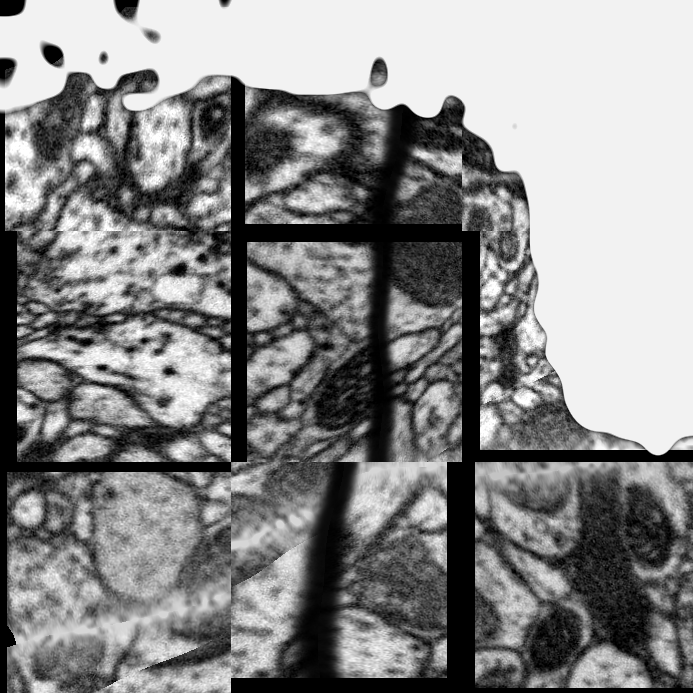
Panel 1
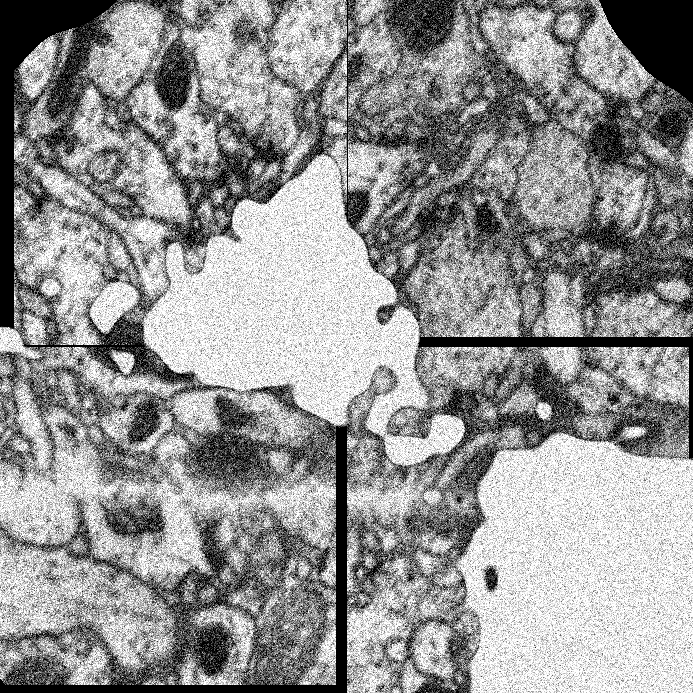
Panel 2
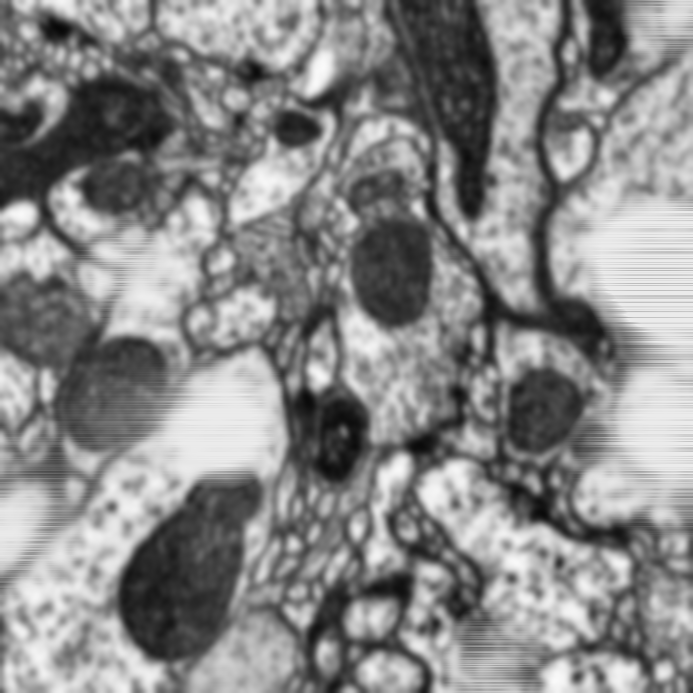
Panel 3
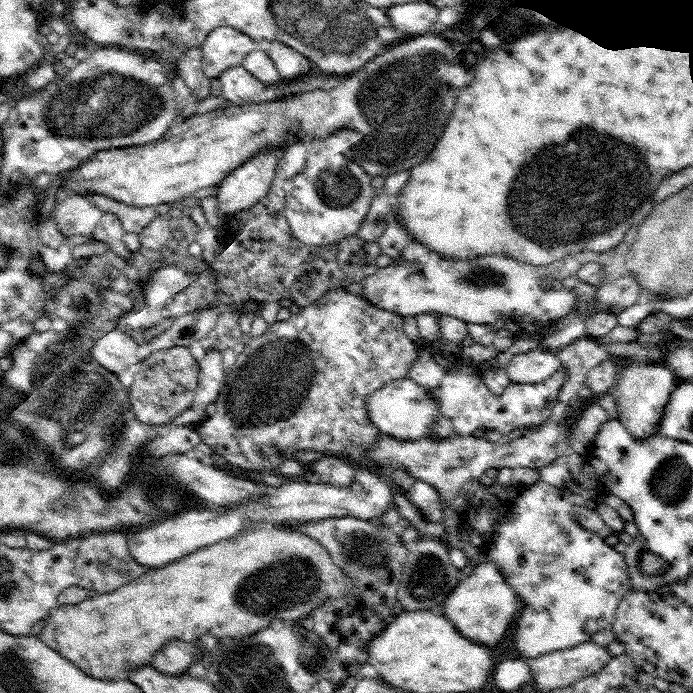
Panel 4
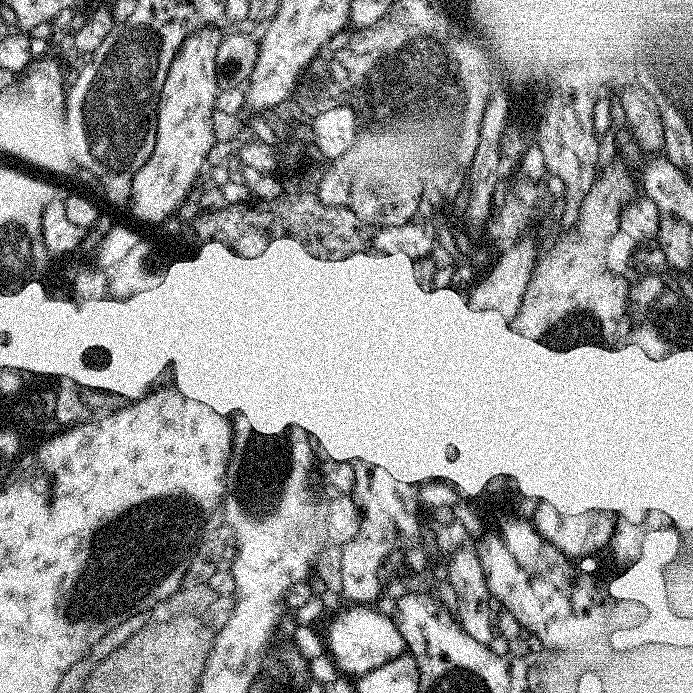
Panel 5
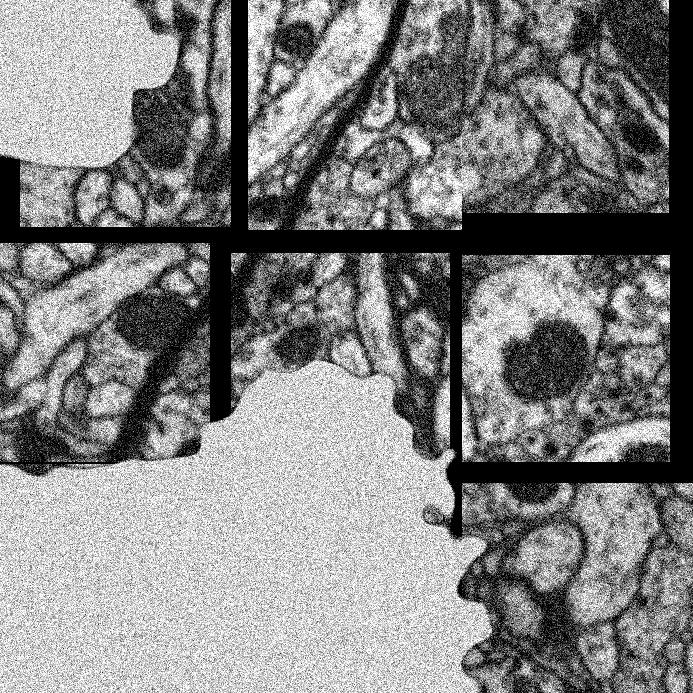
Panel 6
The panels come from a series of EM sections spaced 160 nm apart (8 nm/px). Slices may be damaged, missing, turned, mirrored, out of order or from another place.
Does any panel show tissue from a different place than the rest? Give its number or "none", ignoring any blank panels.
2

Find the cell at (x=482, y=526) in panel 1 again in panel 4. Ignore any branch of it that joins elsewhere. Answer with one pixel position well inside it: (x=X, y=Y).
(x=292, y=65)

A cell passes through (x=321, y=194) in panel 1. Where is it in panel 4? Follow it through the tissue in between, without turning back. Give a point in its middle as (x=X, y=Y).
(x=331, y=471)

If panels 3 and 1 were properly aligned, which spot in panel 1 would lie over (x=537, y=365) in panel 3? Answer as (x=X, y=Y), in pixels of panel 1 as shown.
(x=332, y=137)

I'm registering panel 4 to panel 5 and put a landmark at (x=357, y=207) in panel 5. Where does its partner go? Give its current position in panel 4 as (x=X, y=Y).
(x=178, y=352)

